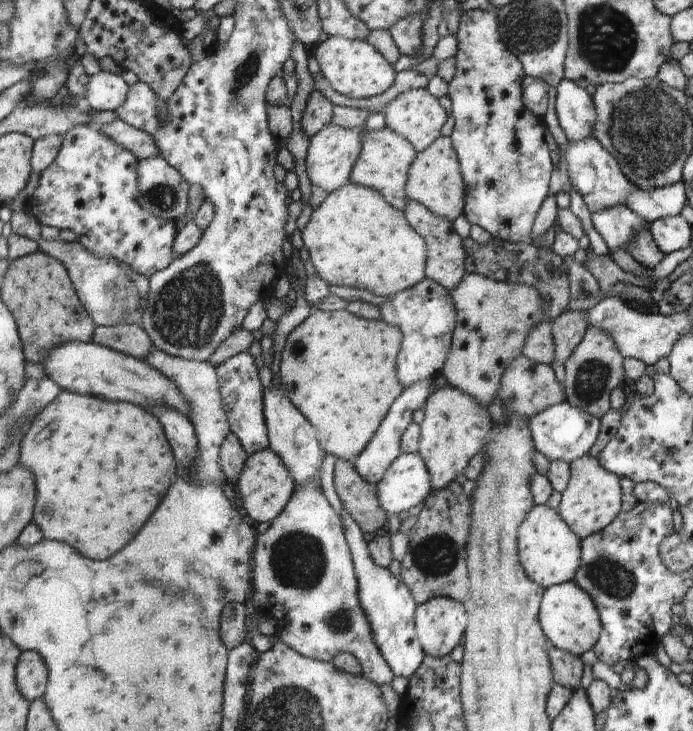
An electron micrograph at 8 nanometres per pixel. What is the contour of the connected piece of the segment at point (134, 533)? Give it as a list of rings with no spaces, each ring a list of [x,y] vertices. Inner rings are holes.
[[[63,390],[55,402],[36,417],[30,432],[22,440],[22,458],[20,464],[24,464],[28,470],[36,474],[36,482],[39,488],[39,499],[36,507],[35,522],[44,530],[45,538],[68,542],[83,556],[88,556],[98,561],[111,559],[123,548],[126,548],[139,534],[146,522],[155,515],[158,506],[166,499],[166,494],[172,486],[178,482],[178,462],[175,449],[172,448],[168,438],[167,428],[160,422],[156,414],[152,414],[148,408],[132,404],[131,402],[113,401],[94,395],[83,395],[78,392]]]

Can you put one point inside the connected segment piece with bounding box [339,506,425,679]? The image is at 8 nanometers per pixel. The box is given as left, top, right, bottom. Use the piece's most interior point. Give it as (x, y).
(389, 606)

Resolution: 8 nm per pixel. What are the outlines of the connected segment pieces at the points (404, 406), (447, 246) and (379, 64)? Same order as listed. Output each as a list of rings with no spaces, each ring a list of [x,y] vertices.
[[[433,378],[422,380],[420,383],[412,384],[408,388],[403,389],[403,394],[395,400],[394,406],[391,407],[390,414],[386,416],[378,430],[375,432],[374,438],[367,444],[366,450],[358,456],[354,461],[356,470],[360,476],[364,477],[369,483],[378,483],[387,474],[388,468],[395,462],[402,453],[402,438],[404,431],[410,426],[412,414],[422,408],[428,397],[433,393]]]
[[[408,200],[407,207],[404,208],[403,213],[408,218],[408,224],[424,238],[427,244],[425,278],[436,281],[449,292],[454,287],[458,287],[463,280],[464,258],[467,258],[467,254],[464,254],[462,240],[458,238],[454,228],[452,228],[452,234],[450,234],[450,222],[448,222],[448,219],[439,217],[427,205],[420,204],[415,200]]]
[[[328,37],[318,43],[310,53],[316,58],[320,72],[338,95],[351,99],[377,97],[392,86],[396,72],[374,46],[363,40],[348,40],[344,37]]]

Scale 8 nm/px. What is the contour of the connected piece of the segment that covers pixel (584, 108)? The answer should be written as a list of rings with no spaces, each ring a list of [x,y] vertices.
[[[571,80],[558,83],[555,108],[568,142],[580,142],[594,136],[595,104],[586,89]]]

